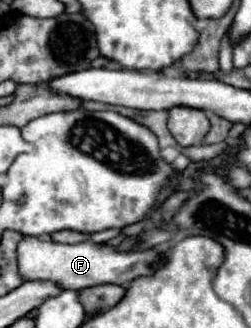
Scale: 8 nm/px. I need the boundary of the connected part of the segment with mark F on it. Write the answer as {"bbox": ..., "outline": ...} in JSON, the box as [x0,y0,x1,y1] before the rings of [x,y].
{"bbox":[17,237,159,289],"outline":[[[23,237],[17,249],[19,257],[19,271],[25,281],[47,279],[59,283],[63,289],[85,289],[101,283],[115,283],[125,285],[139,275],[149,275],[153,261],[159,257],[157,249],[149,251],[127,251],[119,253],[113,245],[97,245],[93,241],[77,243],[77,245],[63,245],[55,241],[43,241],[39,237]]]}

